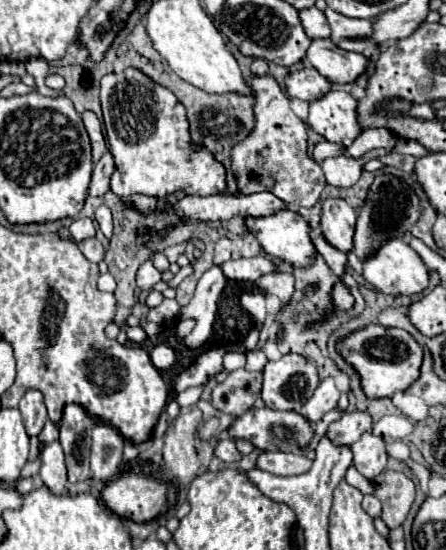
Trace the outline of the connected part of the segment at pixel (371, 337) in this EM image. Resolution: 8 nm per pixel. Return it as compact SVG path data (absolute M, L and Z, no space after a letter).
M371 323L339 339L337 351L357 371L363 393L375 399L391 397L393 393L407 389L419 377L419 367L423 359L423 349L407 331L383 327L377 323Z

